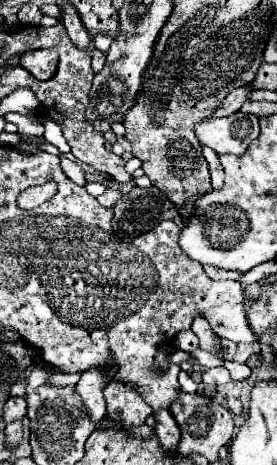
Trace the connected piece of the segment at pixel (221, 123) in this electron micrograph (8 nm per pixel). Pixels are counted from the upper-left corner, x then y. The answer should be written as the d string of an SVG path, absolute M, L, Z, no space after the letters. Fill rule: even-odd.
M233 113L225 119L195 125L197 139L213 151L243 155L253 139L259 137L259 117L247 113Z

